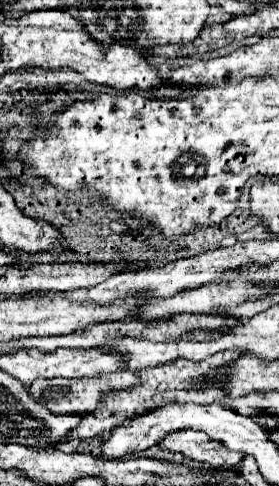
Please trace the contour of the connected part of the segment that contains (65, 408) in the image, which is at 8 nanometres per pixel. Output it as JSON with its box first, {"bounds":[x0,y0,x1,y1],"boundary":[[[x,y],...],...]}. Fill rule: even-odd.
{"bounds":[29,371,139,415],"boundary":[[[117,371],[117,373],[111,373],[111,375],[103,375],[103,377],[95,377],[95,379],[71,379],[71,381],[63,381],[63,379],[55,379],[55,381],[35,381],[35,385],[29,387],[29,393],[39,401],[43,403],[51,413],[57,413],[57,415],[65,415],[65,413],[91,413],[95,411],[103,401],[103,395],[113,391],[113,389],[129,389],[133,385],[139,383],[139,377],[131,371]]]}

